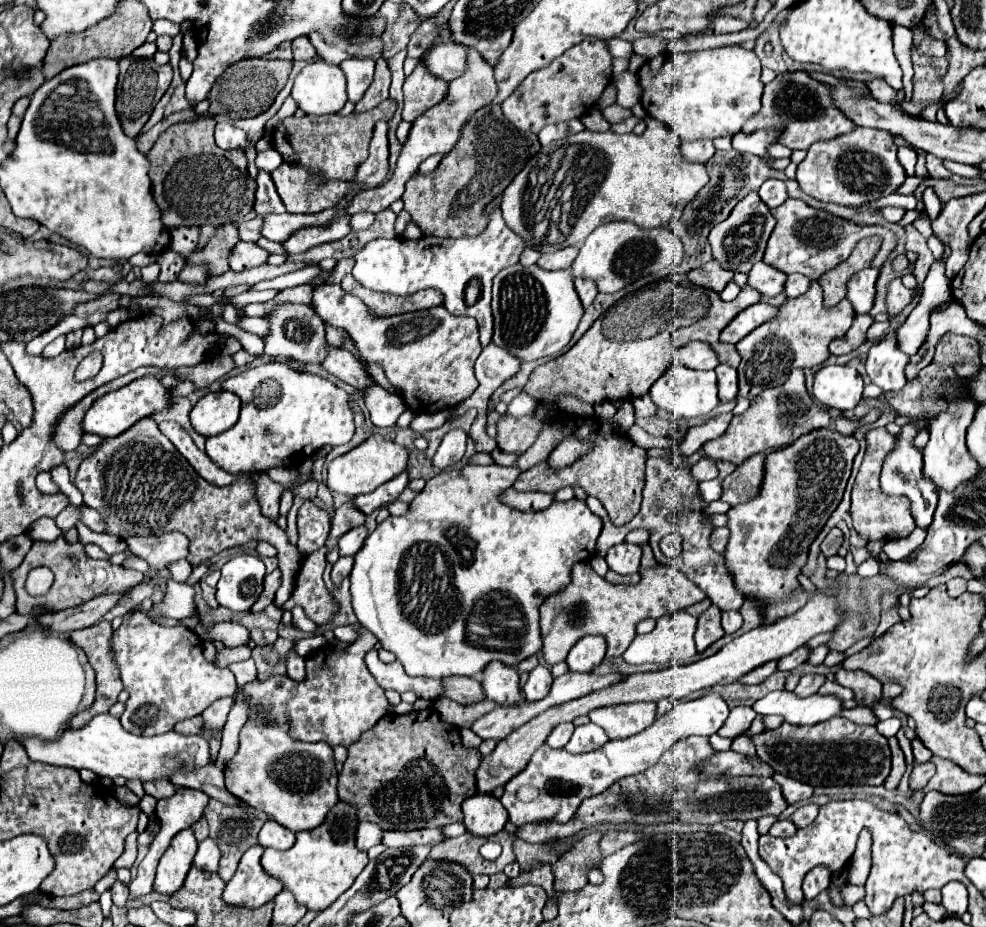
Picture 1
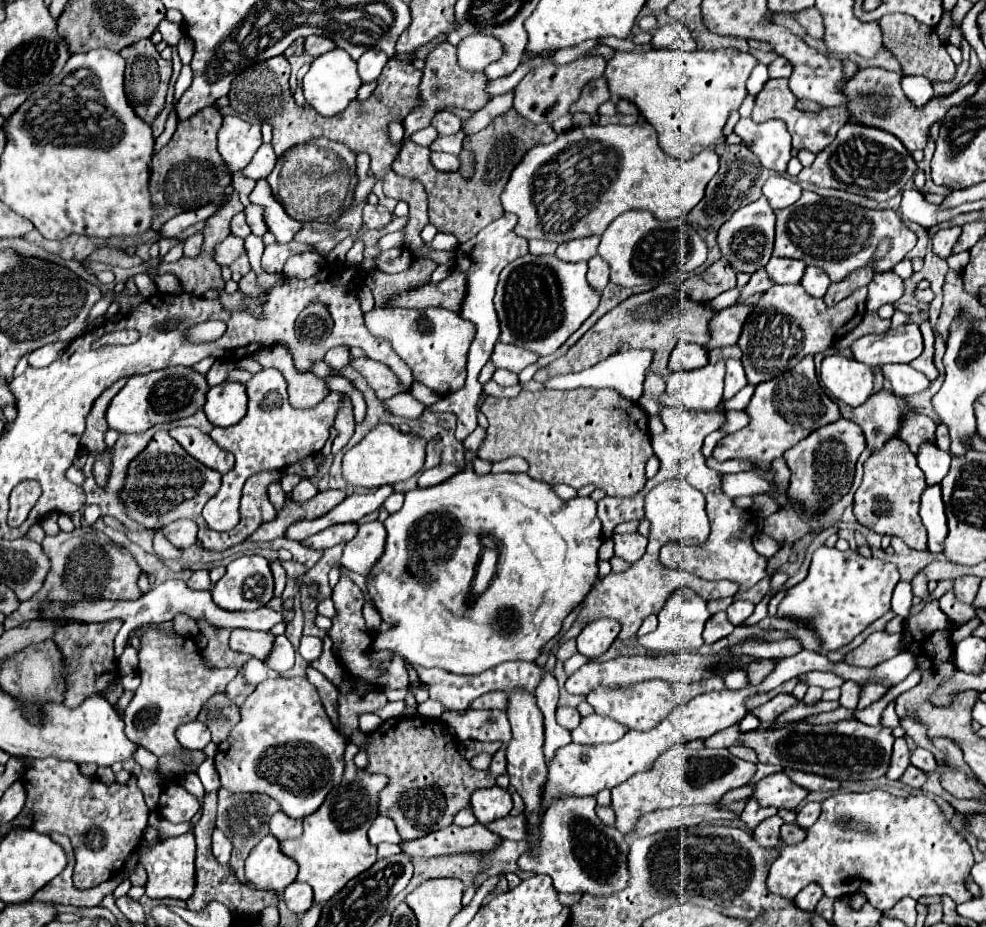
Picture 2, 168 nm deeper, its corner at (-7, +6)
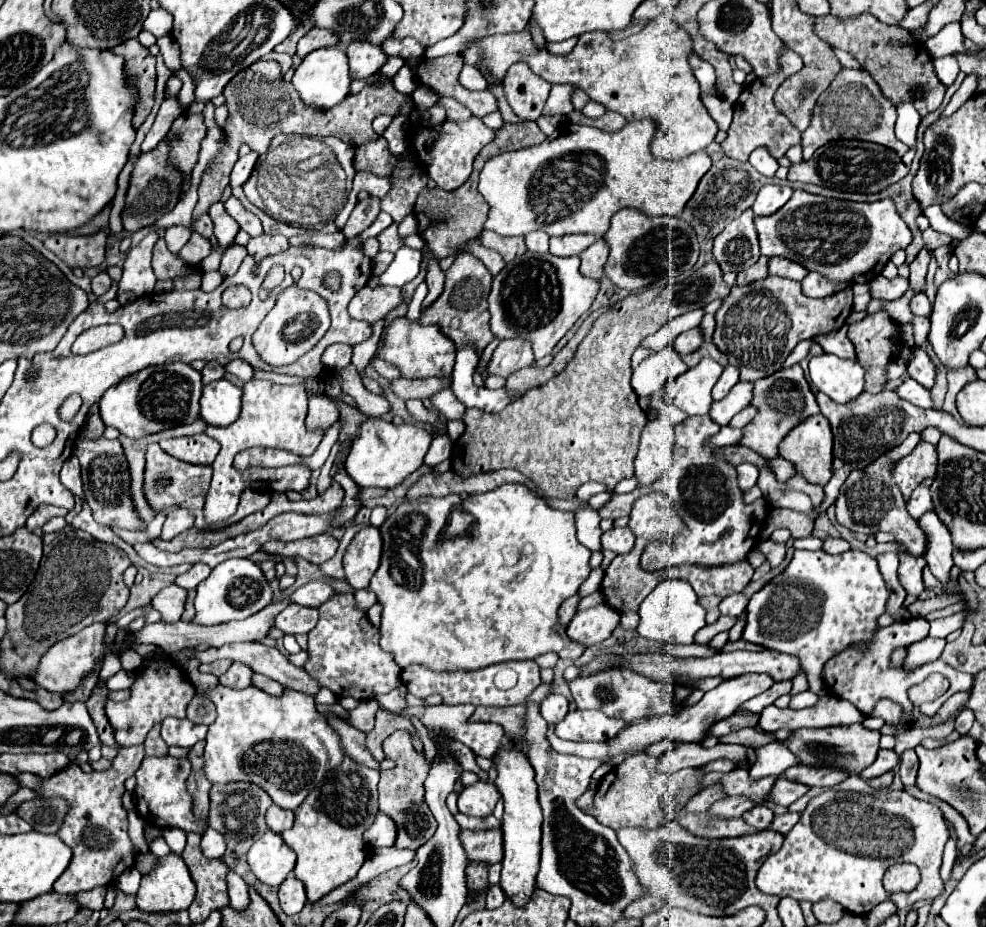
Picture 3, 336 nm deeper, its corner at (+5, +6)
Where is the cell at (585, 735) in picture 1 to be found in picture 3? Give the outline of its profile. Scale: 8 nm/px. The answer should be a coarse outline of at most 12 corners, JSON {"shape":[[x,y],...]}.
{"shape":[[573,710],[555,734],[571,742],[615,738],[625,720],[599,710]]}

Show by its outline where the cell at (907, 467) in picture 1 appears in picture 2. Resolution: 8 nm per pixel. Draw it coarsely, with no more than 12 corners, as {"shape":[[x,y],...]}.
{"shape":[[927,484],[919,508],[929,550],[941,552],[947,518],[939,484]]}

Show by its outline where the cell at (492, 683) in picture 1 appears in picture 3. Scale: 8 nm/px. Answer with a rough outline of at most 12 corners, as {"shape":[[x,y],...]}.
{"shape":[[505,742],[495,786],[505,802],[499,888],[535,892],[541,806],[527,756]]}

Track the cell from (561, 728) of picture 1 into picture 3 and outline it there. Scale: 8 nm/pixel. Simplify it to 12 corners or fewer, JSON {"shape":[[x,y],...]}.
{"shape":[[551,694],[541,704],[541,716],[549,724],[565,718],[569,702]]}

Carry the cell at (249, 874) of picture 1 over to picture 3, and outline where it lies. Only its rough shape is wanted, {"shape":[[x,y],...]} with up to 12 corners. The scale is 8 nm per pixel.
{"shape":[[267,830],[247,854],[255,876],[279,886],[295,852]]}

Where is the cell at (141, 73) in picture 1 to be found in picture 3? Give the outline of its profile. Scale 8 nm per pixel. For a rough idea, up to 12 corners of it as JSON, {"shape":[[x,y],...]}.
{"shape":[[137,38],[113,48],[131,64],[129,80],[141,102],[137,130],[153,108],[155,58]]}

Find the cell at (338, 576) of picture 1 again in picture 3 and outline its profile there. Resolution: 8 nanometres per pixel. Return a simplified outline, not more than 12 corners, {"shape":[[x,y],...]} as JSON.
{"shape":[[353,594],[319,606],[305,672],[335,696],[401,686]]}

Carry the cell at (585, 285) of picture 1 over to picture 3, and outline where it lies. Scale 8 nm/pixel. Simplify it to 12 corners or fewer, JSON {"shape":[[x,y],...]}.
{"shape":[[601,238],[581,252],[581,274],[599,280],[609,256]]}

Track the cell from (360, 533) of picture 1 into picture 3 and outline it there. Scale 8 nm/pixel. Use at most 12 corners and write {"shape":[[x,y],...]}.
{"shape":[[363,528],[343,566],[353,590],[367,588],[381,564],[379,528]]}

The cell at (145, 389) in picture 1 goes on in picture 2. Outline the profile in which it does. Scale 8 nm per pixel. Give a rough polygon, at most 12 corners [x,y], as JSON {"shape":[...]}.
{"shape":[[185,366],[131,376],[105,420],[143,432],[195,414],[209,386]]}

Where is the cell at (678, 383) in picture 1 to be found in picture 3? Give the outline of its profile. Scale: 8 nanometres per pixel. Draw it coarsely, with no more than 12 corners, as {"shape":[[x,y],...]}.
{"shape":[[703,358],[665,384],[665,398],[689,416],[707,414],[723,368]]}

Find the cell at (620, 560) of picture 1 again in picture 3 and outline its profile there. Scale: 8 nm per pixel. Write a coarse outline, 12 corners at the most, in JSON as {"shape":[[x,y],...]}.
{"shape":[[611,528],[601,536],[603,548],[627,554],[635,536],[629,528]]}

